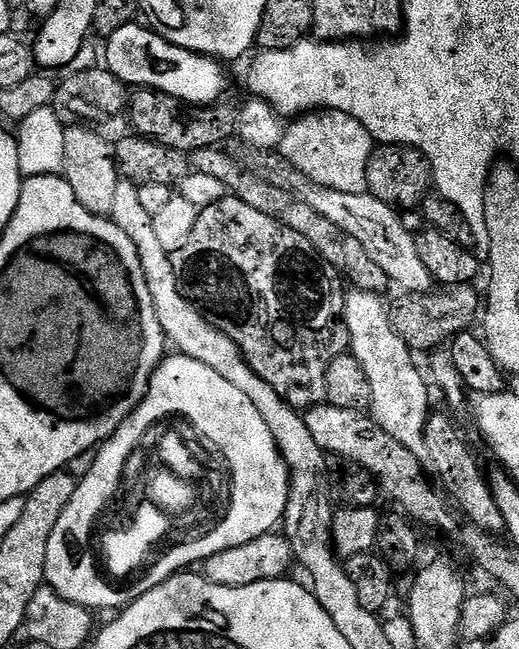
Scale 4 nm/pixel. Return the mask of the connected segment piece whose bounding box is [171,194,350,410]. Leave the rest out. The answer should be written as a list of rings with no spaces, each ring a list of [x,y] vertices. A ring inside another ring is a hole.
[[[226,194],[218,202],[199,209],[190,242],[171,253],[171,258],[180,293],[238,346],[250,370],[262,382],[272,386],[297,410],[315,408],[327,401],[326,370],[330,370],[334,358],[345,355],[350,348],[348,328],[344,325],[346,284],[340,271],[324,263],[306,237],[270,218],[270,214],[261,214],[254,206],[246,206],[246,202]]]

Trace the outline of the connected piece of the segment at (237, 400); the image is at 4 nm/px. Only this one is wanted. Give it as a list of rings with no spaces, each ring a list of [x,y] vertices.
[[[168,354],[156,367],[146,398],[136,407],[134,414],[130,414],[130,418],[118,426],[113,436],[99,445],[94,466],[78,480],[70,506],[62,510],[62,518],[58,518],[58,526],[54,526],[54,534],[50,534],[50,542],[46,546],[44,579],[47,587],[53,588],[62,598],[89,610],[120,610],[128,605],[128,596],[115,596],[113,592],[108,592],[108,588],[96,580],[96,572],[92,572],[92,560],[88,560],[88,523],[92,521],[92,516],[96,516],[96,508],[100,508],[100,504],[112,496],[116,476],[120,476],[120,464],[124,464],[124,456],[128,456],[140,432],[153,425],[156,416],[182,420],[188,418],[189,414],[196,424],[200,424],[200,428],[204,428],[204,432],[208,432],[208,436],[213,436],[228,452],[228,460],[232,460],[232,468],[236,468],[236,501],[224,528],[212,532],[208,540],[192,544],[192,548],[172,552],[172,556],[160,564],[160,568],[152,570],[152,585],[158,586],[177,572],[203,565],[214,554],[222,554],[222,550],[246,546],[246,542],[262,538],[283,521],[292,480],[274,442],[274,434],[270,434],[266,422],[262,422],[262,414],[254,410],[254,402],[250,402],[250,398],[246,398],[246,394],[242,394],[242,390],[236,389],[231,382],[226,382],[226,378],[214,374],[210,366],[202,366],[202,362],[194,362],[194,358],[189,356]]]

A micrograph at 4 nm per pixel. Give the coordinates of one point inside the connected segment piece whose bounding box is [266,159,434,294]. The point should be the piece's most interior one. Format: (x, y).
(380, 228)

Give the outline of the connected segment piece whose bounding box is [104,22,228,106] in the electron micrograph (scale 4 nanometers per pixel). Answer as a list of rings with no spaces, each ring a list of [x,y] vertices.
[[[127,24],[113,36],[107,37],[108,49],[104,56],[108,59],[108,71],[115,74],[126,86],[154,88],[157,92],[165,92],[183,100],[185,104],[207,106],[217,103],[223,97],[220,95],[223,94],[228,80],[224,77],[225,65],[221,61],[200,52],[191,52],[182,46],[174,46],[151,27],[141,24]]]

